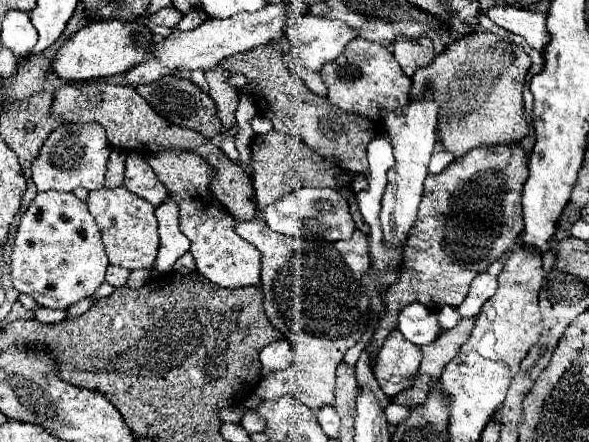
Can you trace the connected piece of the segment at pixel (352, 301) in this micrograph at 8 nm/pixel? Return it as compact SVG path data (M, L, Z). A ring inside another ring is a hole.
M263 219L253 221L237 221L235 231L239 237L249 241L261 251L261 285L265 293L265 315L271 325L281 331L291 347L293 347L293 365L265 375L263 381L257 385L255 395L259 399L277 399L283 395L291 395L303 405L311 409L319 409L323 405L333 405L333 391L335 391L335 369L343 359L343 353L353 347L365 333L367 327L367 313L369 313L369 297L361 287L361 277L371 265L369 257L369 243L367 235L359 231L347 241L307 241L299 237L287 237L281 233L273 233Z

